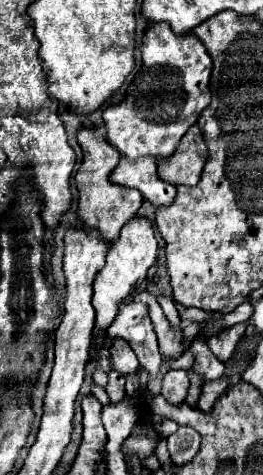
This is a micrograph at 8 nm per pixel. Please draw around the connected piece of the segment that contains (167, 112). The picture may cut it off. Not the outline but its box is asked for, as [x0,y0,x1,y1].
[103,22,213,160]

